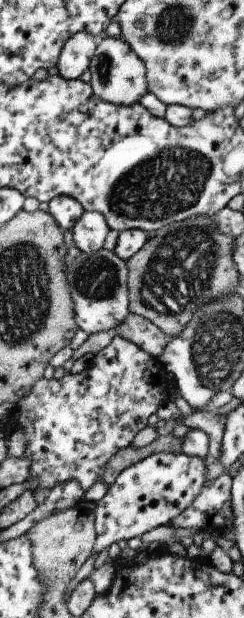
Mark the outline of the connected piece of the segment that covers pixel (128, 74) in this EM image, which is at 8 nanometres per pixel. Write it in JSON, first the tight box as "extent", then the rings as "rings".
{"extent":[89,37,149,106],"rings":[[[106,37],[98,40],[89,70],[91,73],[89,84],[92,86],[92,91],[98,99],[106,103],[131,106],[149,92],[144,62],[122,38]]]}

